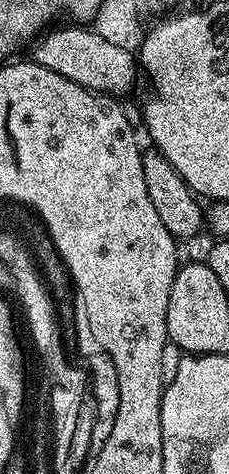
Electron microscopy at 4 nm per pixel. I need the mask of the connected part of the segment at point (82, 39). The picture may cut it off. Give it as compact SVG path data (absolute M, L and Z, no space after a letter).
M70 23L67 29L54 29L51 33L45 33L32 45L32 60L40 67L48 67L48 71L56 71L64 75L64 79L72 79L72 83L80 83L80 87L91 89L94 93L107 95L126 93L137 83L138 77L140 81L140 66L135 54L124 47L108 43L93 28Z

